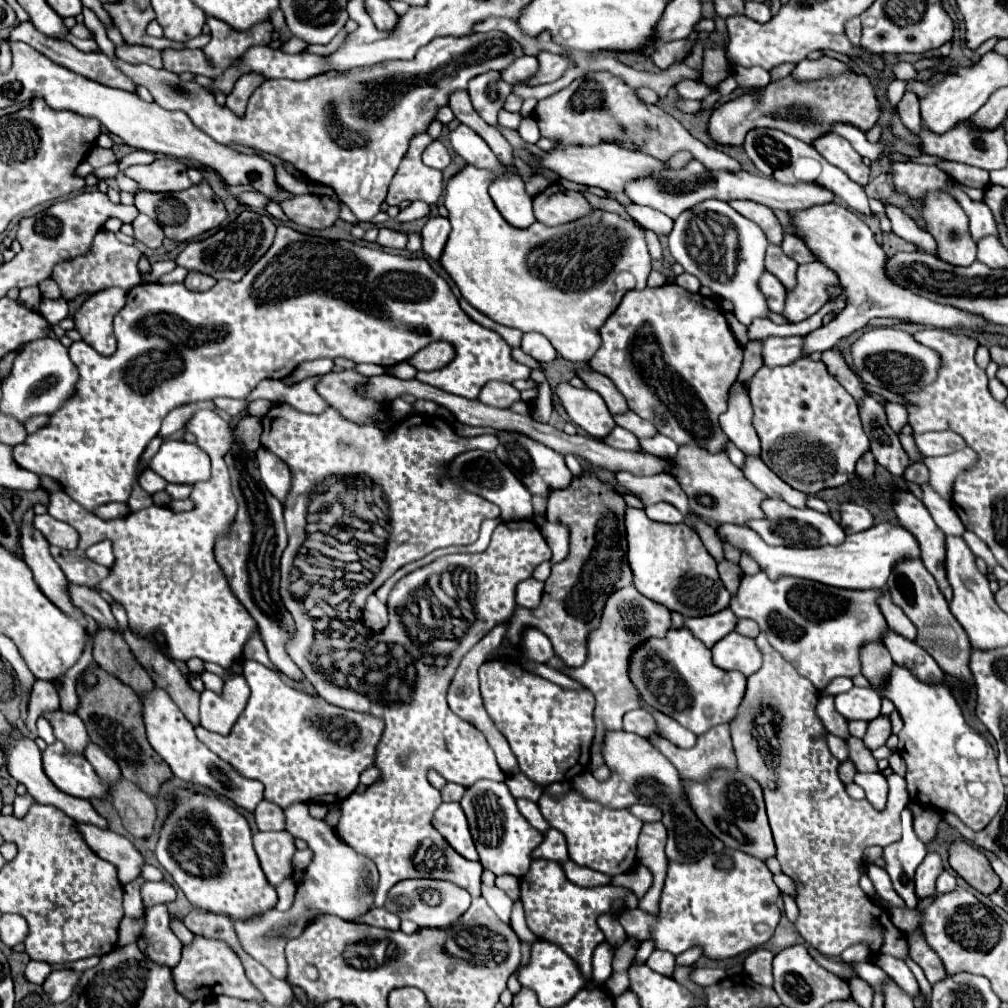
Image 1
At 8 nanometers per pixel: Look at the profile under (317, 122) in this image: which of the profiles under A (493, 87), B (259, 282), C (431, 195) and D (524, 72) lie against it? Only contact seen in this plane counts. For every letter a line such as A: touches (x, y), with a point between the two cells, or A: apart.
A: touches (480, 74)
B: apart
C: touches (401, 161)
D: touches (512, 62)

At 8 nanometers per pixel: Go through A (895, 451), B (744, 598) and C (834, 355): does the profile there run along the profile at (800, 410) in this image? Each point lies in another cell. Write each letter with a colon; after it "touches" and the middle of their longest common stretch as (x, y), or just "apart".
A: touches (862, 427)
B: apart
C: touches (839, 382)

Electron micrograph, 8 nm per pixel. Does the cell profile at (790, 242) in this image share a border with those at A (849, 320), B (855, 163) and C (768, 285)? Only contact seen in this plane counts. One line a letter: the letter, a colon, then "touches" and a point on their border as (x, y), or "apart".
A: touches (806, 245)
B: apart
C: apart

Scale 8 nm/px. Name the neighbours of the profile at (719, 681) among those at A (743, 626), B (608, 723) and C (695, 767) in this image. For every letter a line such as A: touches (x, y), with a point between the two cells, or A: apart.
A: apart
B: touches (631, 654)
C: touches (713, 727)

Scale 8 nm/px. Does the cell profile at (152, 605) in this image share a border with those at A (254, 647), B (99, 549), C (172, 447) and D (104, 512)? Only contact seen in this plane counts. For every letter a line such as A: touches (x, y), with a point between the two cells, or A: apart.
A: touches (246, 643)
B: touches (111, 548)
C: touches (210, 464)
D: touches (110, 519)

